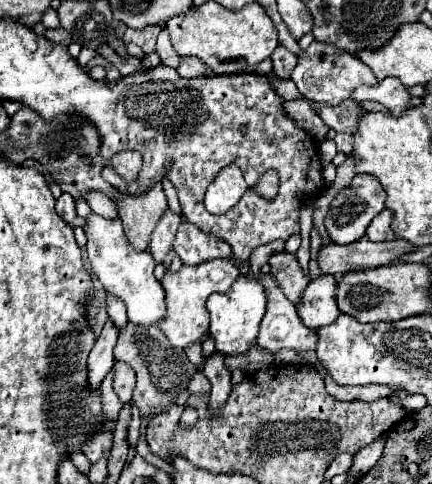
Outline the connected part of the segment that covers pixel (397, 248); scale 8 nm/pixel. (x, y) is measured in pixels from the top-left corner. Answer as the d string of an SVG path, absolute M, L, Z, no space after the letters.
M363 236L347 246L333 242L329 246L323 246L317 254L317 264L323 274L345 274L349 270L365 270L399 262L399 256L409 252L411 248L413 244L401 238L391 242L371 242Z

